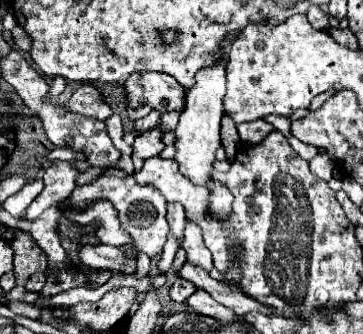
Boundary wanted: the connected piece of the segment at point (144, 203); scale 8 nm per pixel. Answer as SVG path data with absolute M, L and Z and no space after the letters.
M102 176L102 178L98 178L92 184L74 188L72 196L68 200L64 200L60 204L60 208L62 210L66 210L66 208L80 208L80 210L84 210L92 202L96 202L98 198L106 198L106 200L110 200L114 204L114 208L118 210L118 218L120 218L122 226L126 228L128 234L134 236L134 244L138 246L138 250L146 252L148 256L154 256L154 254L162 252L162 246L166 242L166 234L168 234L166 200L154 186L140 186L140 184L136 184L136 180L132 176L128 176L128 178Z

